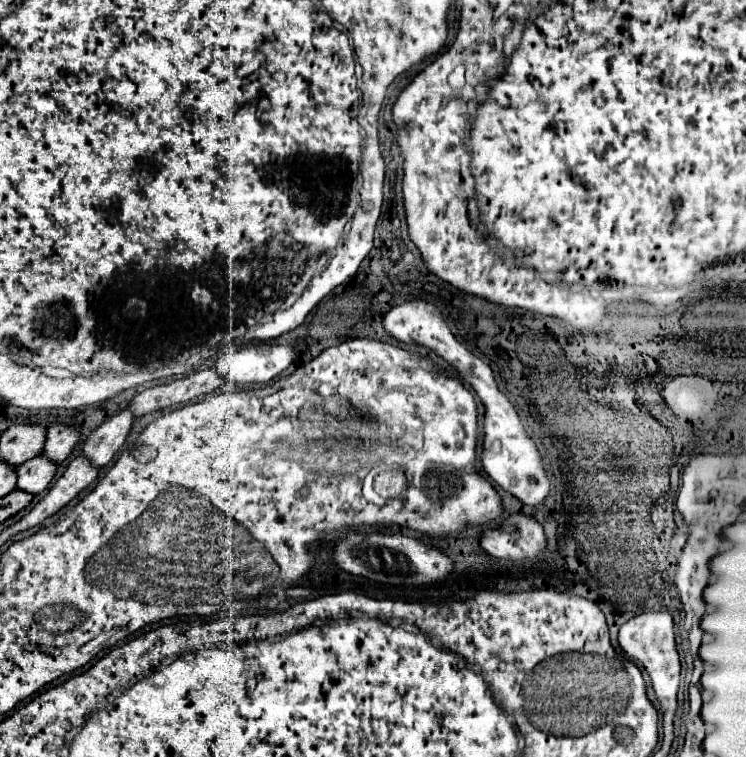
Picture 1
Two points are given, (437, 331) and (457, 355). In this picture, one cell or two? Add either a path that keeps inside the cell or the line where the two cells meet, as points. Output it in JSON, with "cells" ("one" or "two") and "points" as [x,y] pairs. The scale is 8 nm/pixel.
{"cells":"one","points":[[454,348]]}

